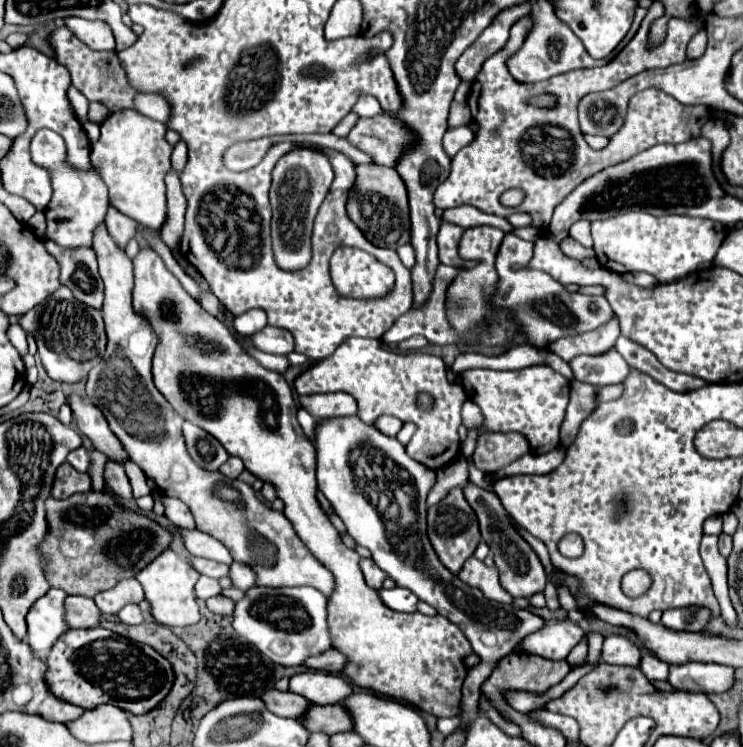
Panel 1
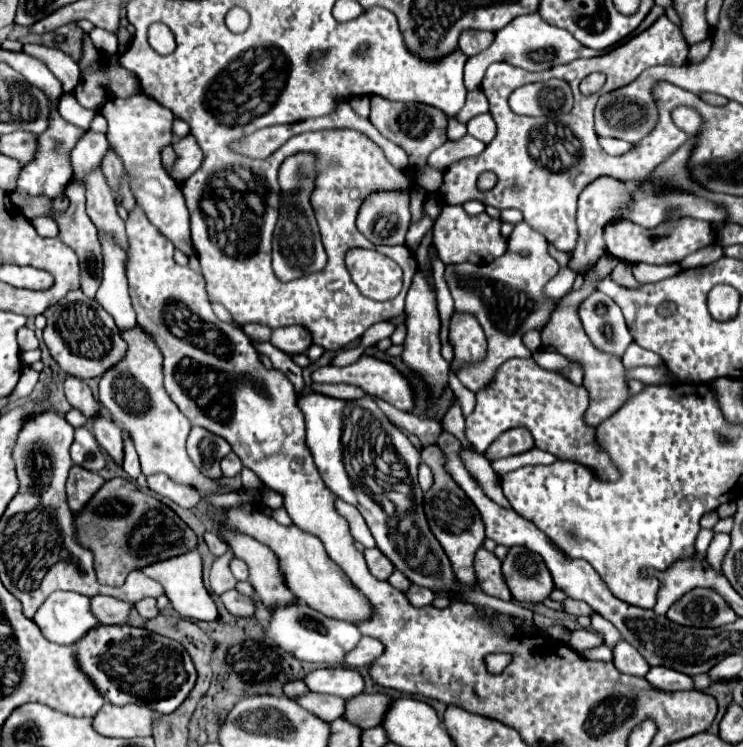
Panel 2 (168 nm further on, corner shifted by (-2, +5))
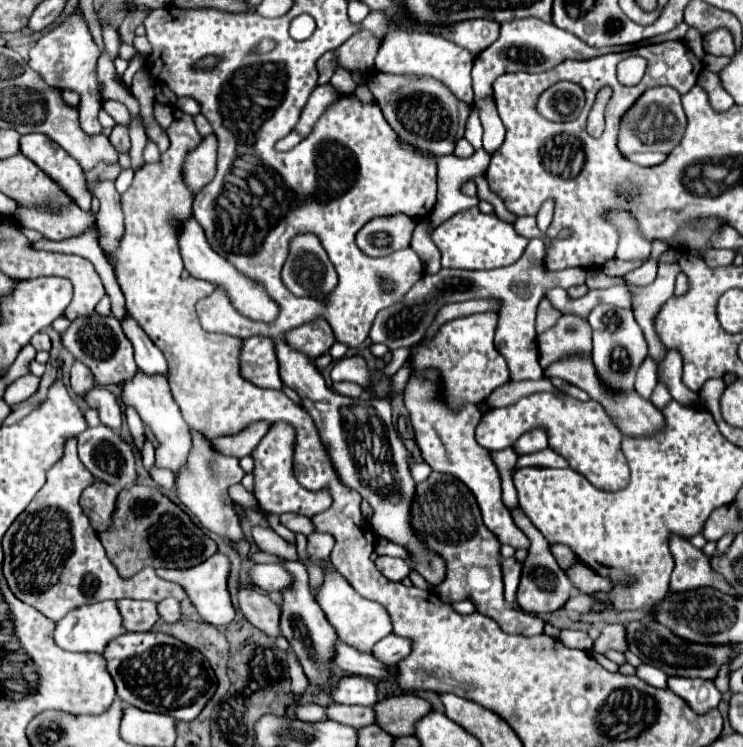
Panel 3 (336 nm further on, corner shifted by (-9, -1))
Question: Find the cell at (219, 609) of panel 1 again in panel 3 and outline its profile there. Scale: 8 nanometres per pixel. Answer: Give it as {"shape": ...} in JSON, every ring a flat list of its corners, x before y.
{"shape":[[241,589,239,591,239,609,255,625,269,637,279,635,279,607,269,601,265,593]]}

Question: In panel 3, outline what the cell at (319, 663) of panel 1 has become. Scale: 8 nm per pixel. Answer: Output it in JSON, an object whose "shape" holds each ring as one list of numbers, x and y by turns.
{"shape":[[399,635,383,637,373,649,373,657,379,657,379,661,387,663,389,667,395,667,409,653,411,653,411,641]]}

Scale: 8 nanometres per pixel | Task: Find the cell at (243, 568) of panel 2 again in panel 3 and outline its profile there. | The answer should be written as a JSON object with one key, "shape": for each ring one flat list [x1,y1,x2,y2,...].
{"shape":[[253,565,249,579,263,591,279,591,291,583,289,573,281,565]]}

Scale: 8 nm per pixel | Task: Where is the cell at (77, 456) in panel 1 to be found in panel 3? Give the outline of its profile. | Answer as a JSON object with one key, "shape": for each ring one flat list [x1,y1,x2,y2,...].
{"shape":[[99,425,99,427,83,431,77,439,79,439,79,459,95,479,101,479,101,481,105,481,109,485,115,485,119,489,127,489,127,487,135,485,137,473,135,473,133,447,127,445,119,437,119,433,115,433,113,429,109,429,105,425]]}

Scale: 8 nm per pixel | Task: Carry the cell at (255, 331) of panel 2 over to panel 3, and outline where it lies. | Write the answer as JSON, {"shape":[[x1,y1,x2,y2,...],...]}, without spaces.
{"shape":[[249,337,243,341,241,373,257,387,281,389,275,345,269,337]]}

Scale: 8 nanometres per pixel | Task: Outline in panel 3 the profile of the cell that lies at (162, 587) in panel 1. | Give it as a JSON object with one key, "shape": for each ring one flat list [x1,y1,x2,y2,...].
{"shape":[[215,553,207,561,195,565,195,567,189,567,189,569,155,569,155,573,161,579,179,583,185,589,185,593,189,595,189,601,193,603,193,607,197,609,197,613,201,615,203,621,221,627,221,625,227,625,235,617,235,611,233,611,231,599,229,599,229,591,227,591,229,559,223,553]]}

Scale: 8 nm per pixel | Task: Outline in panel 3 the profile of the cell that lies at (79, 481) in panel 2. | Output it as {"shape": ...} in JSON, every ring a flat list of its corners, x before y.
{"shape":[[95,481,81,493,83,513,89,517,97,533,109,529,111,513,115,509,115,499,117,499,117,489,103,481]]}

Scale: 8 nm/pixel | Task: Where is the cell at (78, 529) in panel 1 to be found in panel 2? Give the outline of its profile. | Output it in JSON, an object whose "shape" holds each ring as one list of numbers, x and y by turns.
{"shape":[[116,477,90,499,82,513,74,515,78,539,94,553,94,569,104,585,122,585,126,575,156,561,164,561,196,549,196,533,162,501,140,491,136,483]]}

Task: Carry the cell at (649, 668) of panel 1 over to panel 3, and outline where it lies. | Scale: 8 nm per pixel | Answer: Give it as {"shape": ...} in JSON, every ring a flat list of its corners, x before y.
{"shape":[[669,677,667,687,683,697,691,709,697,713,705,713,713,707,717,707,721,695,719,689,715,689,713,680,703,680,701,678]]}

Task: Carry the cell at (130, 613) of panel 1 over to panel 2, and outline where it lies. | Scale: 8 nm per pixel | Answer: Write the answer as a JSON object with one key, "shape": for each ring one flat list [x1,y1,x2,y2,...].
{"shape":[[152,597,138,601,138,603,136,603,136,609,138,609,138,613,140,613,142,617,146,617,146,619,150,619,150,617,156,617,156,615,158,615,156,599,152,599]]}

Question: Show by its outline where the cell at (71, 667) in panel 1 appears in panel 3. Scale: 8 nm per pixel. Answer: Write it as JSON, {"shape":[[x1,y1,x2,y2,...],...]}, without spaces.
{"shape":[[123,633,103,651,107,671,111,673,117,695,143,711,171,715,177,721,193,721,217,687,217,679,209,661,197,651,165,633]]}

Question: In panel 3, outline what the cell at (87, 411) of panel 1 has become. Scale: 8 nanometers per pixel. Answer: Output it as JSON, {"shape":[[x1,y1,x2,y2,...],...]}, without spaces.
{"shape":[[75,361,71,367,71,389,79,397,83,397,83,393,87,393,87,389,93,389,93,387,95,387,95,381,93,381,91,371,83,363]]}

